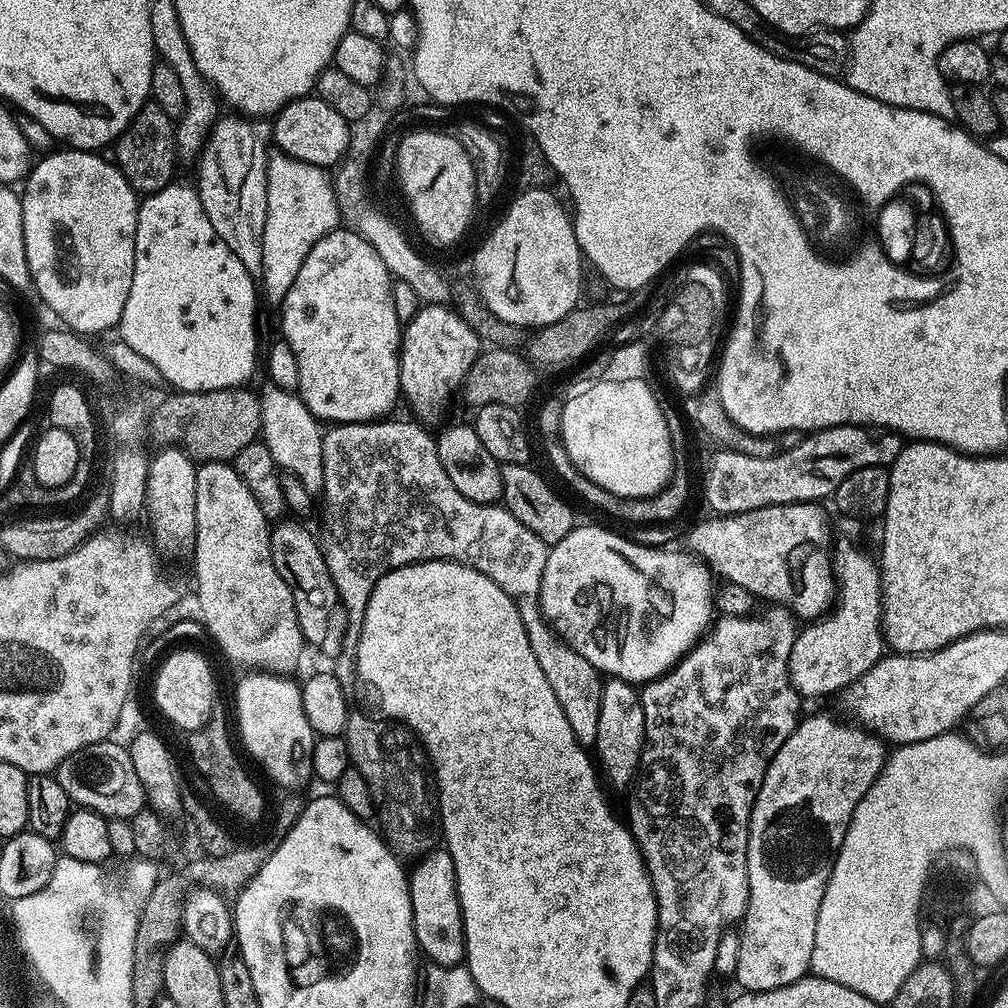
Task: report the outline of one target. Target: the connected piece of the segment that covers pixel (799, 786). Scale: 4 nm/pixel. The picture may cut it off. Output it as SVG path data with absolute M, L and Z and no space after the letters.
M808 716L805 720L803 717L790 738L782 742L762 778L748 823L748 908L738 928L740 949L734 980L741 984L739 987L743 991L778 990L809 975L814 954L814 930L818 930L818 910L834 862L842 850L858 802L862 802L866 790L870 790L878 778L886 759L885 741L859 726L848 724L839 724L828 716Z

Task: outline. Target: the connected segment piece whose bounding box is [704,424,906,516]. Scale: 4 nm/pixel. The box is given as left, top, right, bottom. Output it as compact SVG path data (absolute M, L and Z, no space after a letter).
M843 424L833 428L822 428L805 435L804 440L794 449L777 451L766 458L754 458L747 454L718 451L708 464L708 473L704 476L704 500L713 508L713 513L722 516L737 516L762 506L813 503L831 497L842 480L863 466L891 467L904 448L905 437L889 428L870 428L862 424Z

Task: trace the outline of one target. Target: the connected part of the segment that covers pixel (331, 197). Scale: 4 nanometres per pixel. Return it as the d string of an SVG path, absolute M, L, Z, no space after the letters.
M279 150L269 155L262 257L300 256L300 260L306 262L306 254L310 254L310 250L314 250L314 246L318 246L326 234L341 227L340 214L342 207L336 198L333 177L325 169L287 156Z

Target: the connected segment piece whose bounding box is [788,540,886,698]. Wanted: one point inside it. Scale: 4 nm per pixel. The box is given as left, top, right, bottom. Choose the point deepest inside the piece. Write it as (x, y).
(829, 654)

